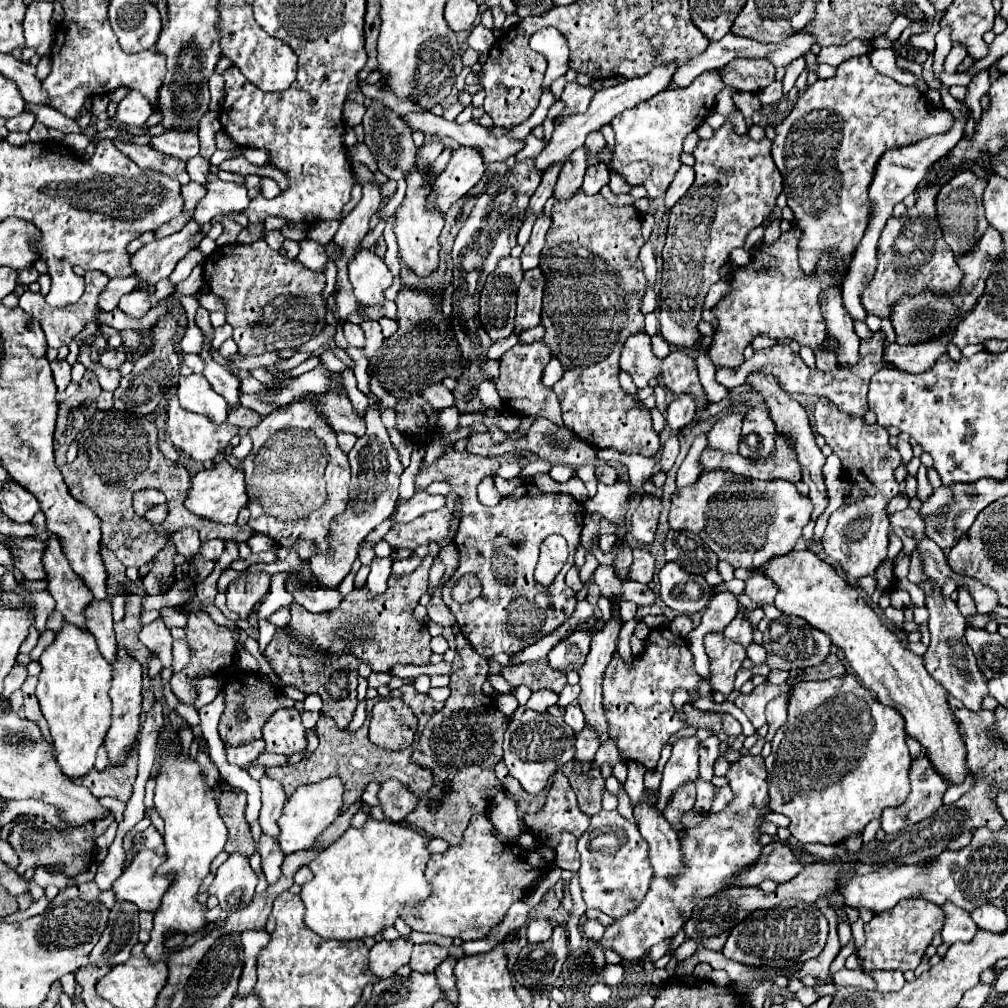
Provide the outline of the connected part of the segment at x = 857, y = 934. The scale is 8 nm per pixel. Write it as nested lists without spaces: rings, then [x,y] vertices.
[[[859,918],[851,925],[852,935],[854,938],[855,949],[858,950],[865,942],[864,922]]]

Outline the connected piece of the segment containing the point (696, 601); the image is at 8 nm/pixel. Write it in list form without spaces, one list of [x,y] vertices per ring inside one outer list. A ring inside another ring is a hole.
[[[667,562],[659,572],[659,596],[665,606],[677,610],[679,614],[703,610],[709,604],[711,594],[713,588],[705,582],[705,578],[683,572],[683,568],[675,562]]]

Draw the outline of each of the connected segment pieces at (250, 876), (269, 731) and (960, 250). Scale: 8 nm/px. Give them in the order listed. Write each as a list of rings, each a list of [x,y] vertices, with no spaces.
[[[231,854],[217,870],[213,884],[209,886],[209,894],[219,898],[223,910],[235,912],[245,908],[255,894],[259,878],[249,864],[249,858],[243,854]]]
[[[281,708],[273,712],[263,726],[263,740],[267,742],[267,752],[291,756],[305,750],[305,726],[295,708]]]
[[[963,170],[963,172],[957,172],[949,182],[945,182],[935,198],[937,220],[943,230],[943,238],[951,246],[955,256],[971,252],[971,248],[981,240],[983,232],[989,228],[987,218],[985,218],[985,210],[981,204],[981,196],[983,196],[985,186],[987,186],[985,178],[975,176],[971,170]]]

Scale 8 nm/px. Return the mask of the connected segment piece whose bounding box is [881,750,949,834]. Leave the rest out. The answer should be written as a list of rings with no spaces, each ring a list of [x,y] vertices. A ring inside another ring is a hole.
[[[925,750],[917,758],[913,758],[909,780],[911,794],[907,796],[907,800],[897,808],[887,808],[881,816],[881,828],[887,834],[899,832],[933,816],[943,804],[943,794],[949,788],[949,782],[933,768]]]

